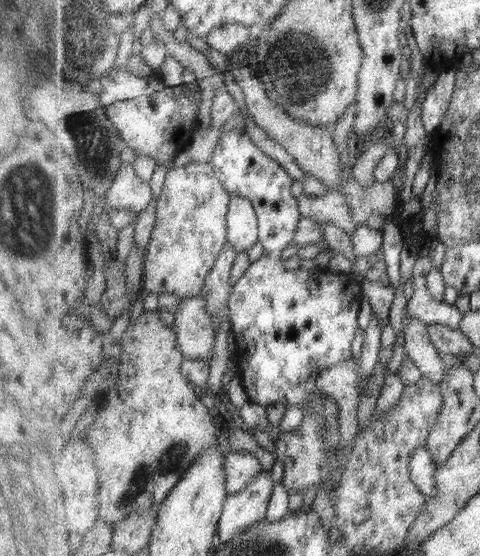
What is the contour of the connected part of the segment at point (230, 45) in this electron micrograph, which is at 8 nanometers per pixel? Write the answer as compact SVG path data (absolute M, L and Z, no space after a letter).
M229 23L220 28L214 28L206 38L212 49L229 57L234 57L236 51L238 51L246 41L249 41L249 43L254 42L250 36L248 26L239 23Z

